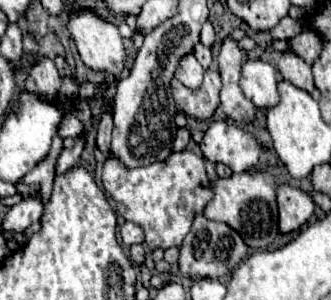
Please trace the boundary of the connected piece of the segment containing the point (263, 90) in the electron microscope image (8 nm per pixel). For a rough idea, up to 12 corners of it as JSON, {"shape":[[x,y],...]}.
{"shape":[[247,60],[243,94],[261,110],[279,104],[277,72]]}

